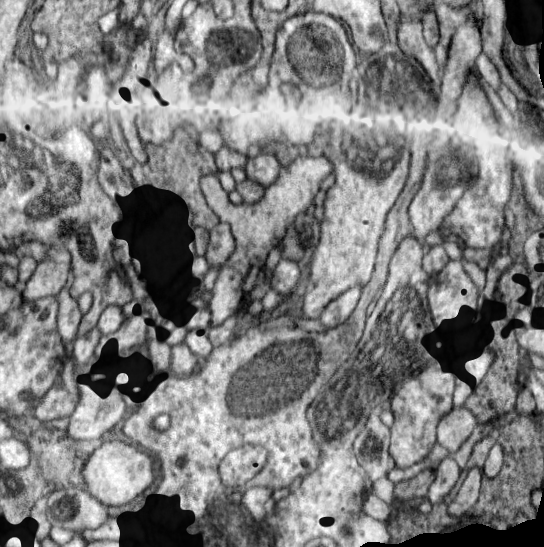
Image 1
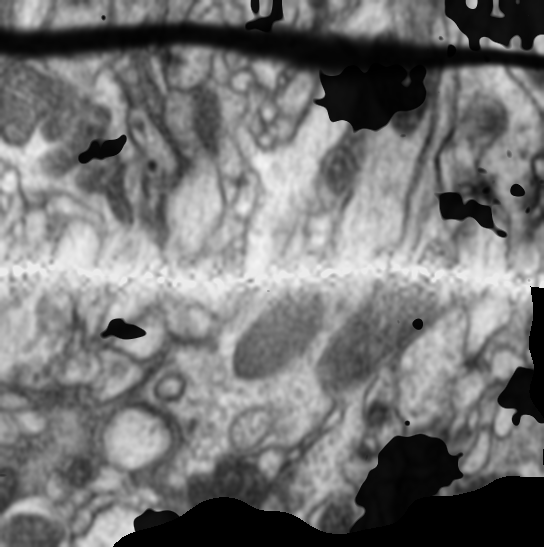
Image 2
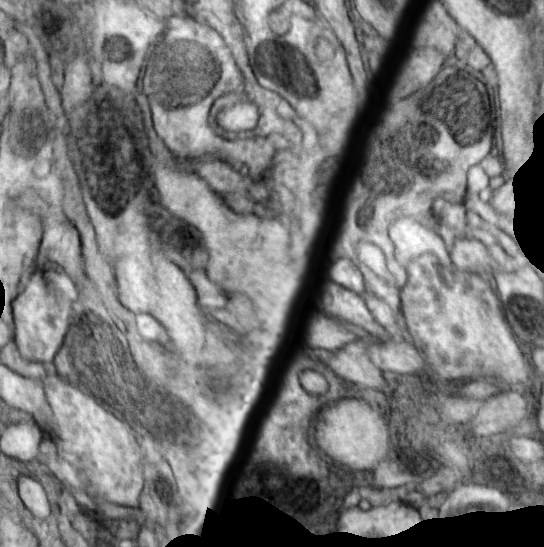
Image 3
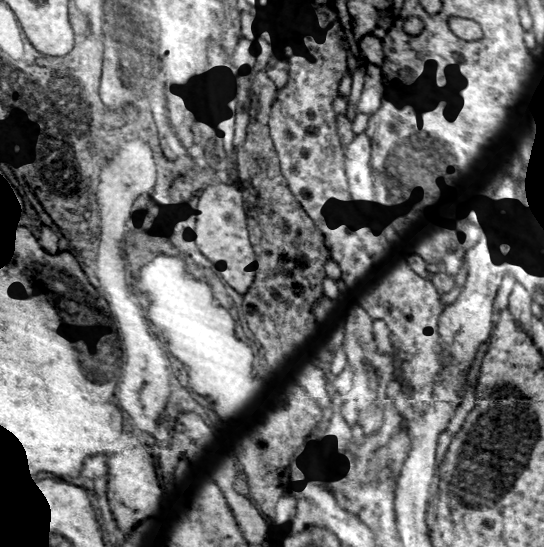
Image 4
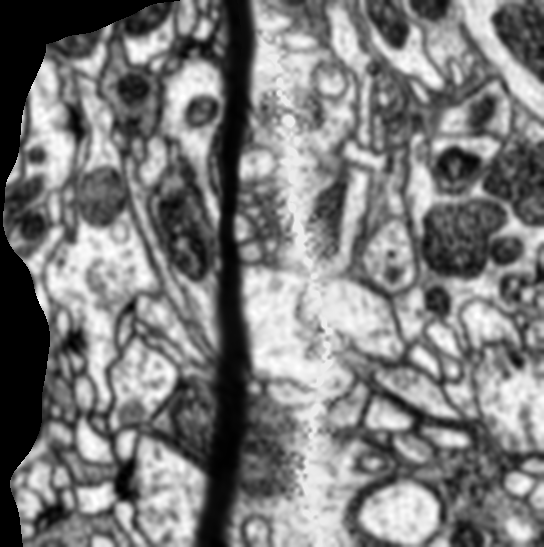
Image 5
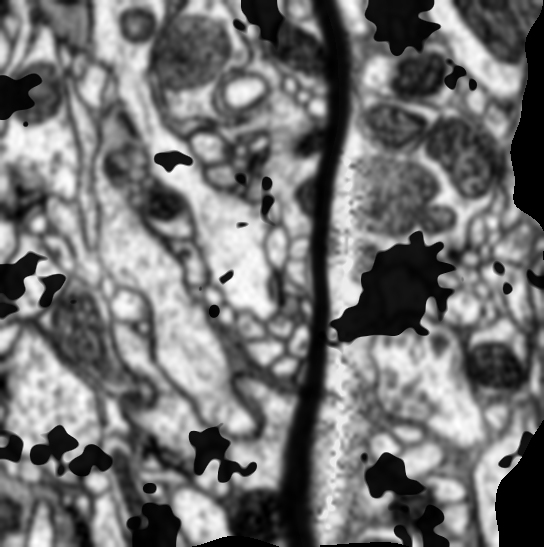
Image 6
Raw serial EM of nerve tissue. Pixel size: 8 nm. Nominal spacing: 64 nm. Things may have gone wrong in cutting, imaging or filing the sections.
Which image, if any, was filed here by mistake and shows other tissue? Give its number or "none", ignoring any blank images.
4

